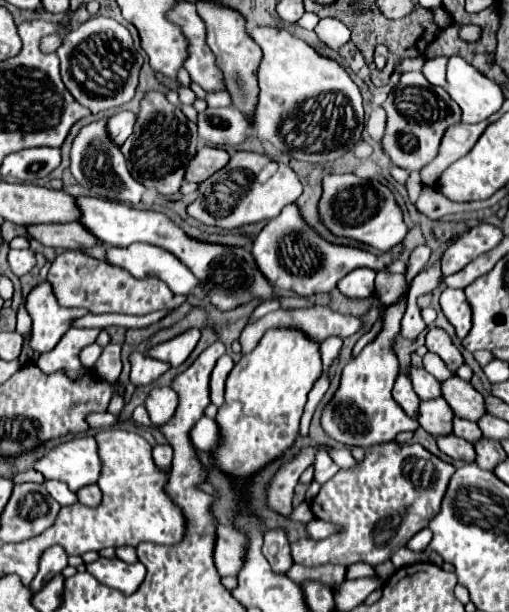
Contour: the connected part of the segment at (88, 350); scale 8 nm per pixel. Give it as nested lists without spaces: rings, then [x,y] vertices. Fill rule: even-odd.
[[[93,343],[93,345],[89,345],[89,347],[83,347],[81,349],[81,355],[79,355],[79,359],[81,359],[81,363],[85,365],[85,367],[93,367],[93,363],[97,361],[97,357],[101,355],[101,347],[97,345],[97,343]]]

